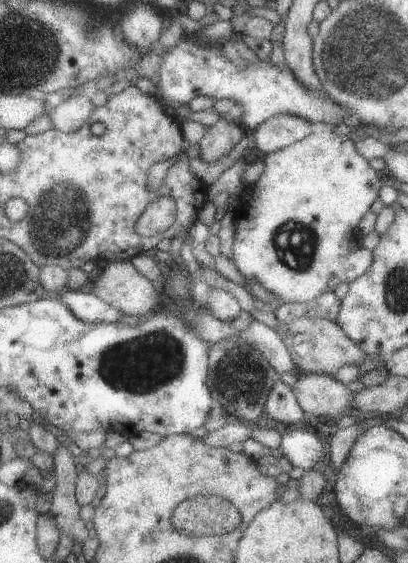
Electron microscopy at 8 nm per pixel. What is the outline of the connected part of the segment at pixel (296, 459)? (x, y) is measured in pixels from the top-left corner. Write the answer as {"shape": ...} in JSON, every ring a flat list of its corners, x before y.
{"shape":[[298,425,288,429,287,433,282,435,279,450,292,467,308,471,320,460,324,460,325,441,306,425]]}

